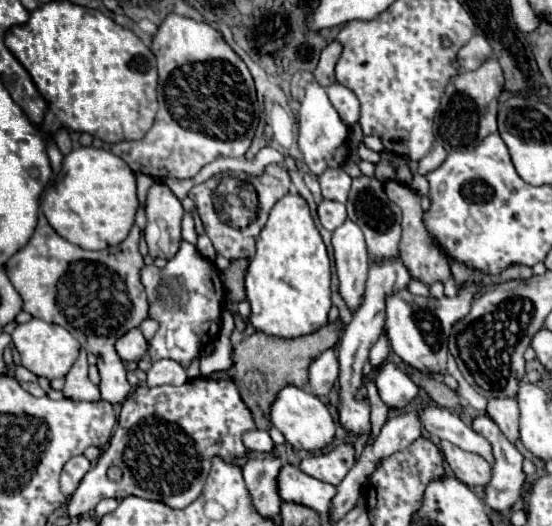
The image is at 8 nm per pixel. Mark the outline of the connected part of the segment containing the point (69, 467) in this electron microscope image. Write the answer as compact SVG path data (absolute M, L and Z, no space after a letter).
M75 456L75 458L71 458L63 466L63 472L61 472L61 490L63 490L65 496L71 496L77 490L81 478L89 472L89 468L91 468L91 464L89 464L89 460L85 456Z

